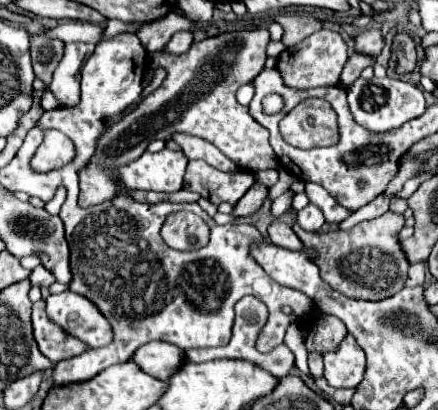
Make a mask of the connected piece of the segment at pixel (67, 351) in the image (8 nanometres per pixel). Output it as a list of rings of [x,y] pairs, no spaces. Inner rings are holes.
[[[39,300],[33,304],[33,330],[35,330],[35,340],[39,344],[39,350],[55,364],[65,358],[79,356],[89,350],[85,342],[79,338],[67,334],[61,326],[53,324],[47,314],[45,314],[45,300]],[[65,332],[65,336],[63,336]],[[65,338],[65,340],[63,340]]]

